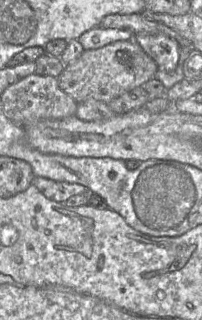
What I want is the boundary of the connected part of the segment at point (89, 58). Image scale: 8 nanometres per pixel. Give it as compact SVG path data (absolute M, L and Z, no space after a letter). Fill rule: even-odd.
M131 39L84 50L78 59L65 66L57 78L59 87L77 102L95 99L107 104L123 93L155 79L157 70L157 63Z

